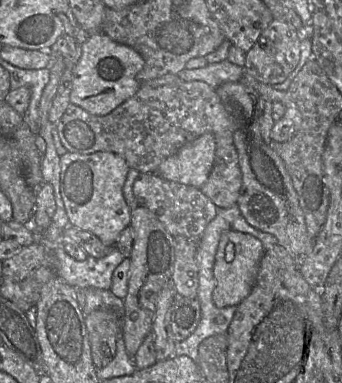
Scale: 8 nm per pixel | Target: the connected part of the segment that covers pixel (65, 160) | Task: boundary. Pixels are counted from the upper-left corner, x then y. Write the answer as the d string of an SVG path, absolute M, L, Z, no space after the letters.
M66 152L60 156L60 192L70 225L97 236L113 247L121 232L130 226L131 211L123 195L129 166L112 152L79 154Z

